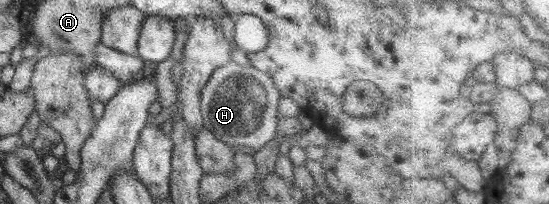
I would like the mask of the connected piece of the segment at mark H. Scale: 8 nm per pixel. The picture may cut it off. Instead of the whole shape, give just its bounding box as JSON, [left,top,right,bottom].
[201,60,282,150]

